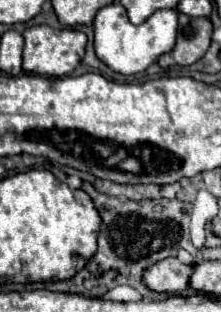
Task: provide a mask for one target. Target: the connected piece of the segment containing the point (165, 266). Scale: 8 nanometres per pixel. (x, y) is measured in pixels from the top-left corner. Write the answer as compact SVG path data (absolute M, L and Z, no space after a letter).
M168 257L144 271L144 283L148 289L160 291L160 293L186 291L188 277L192 277L192 269L194 269L192 265L186 265L176 257Z

